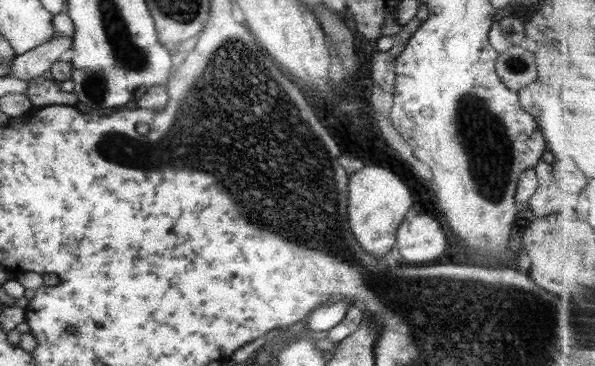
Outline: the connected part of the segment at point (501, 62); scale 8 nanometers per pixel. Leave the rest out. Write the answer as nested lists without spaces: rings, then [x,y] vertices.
[[[512,45],[506,52],[497,54],[495,72],[504,86],[516,93],[530,82],[536,81],[535,55]]]

